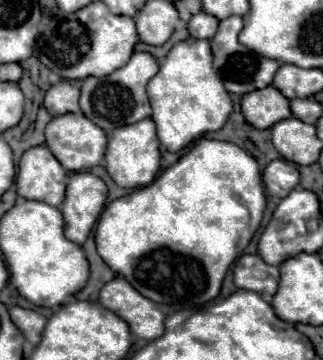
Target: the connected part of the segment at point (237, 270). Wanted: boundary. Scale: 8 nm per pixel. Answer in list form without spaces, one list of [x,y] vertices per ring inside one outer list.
[[[242,254],[234,264],[234,284],[258,292],[266,300],[270,300],[278,290],[280,270],[276,266],[266,264],[258,254]]]

